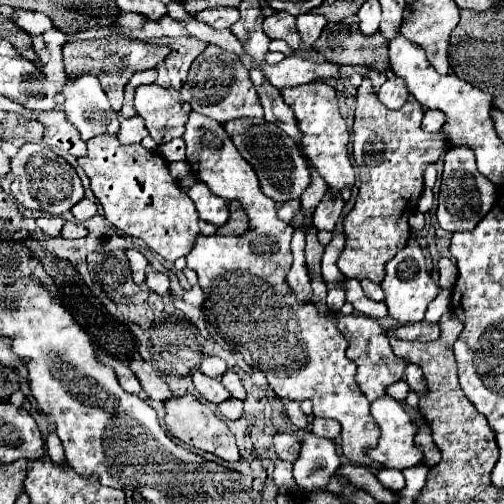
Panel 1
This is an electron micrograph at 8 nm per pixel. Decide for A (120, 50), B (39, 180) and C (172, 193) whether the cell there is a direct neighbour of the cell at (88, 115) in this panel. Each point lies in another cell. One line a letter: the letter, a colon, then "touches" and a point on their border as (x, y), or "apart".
A: touches (101, 87)
B: apart
C: touches (100, 135)

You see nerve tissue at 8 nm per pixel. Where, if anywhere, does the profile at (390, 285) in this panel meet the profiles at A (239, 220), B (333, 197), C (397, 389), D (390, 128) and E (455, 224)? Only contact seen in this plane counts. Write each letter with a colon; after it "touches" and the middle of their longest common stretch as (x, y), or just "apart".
A: apart
B: apart
C: apart
D: touches (391, 259)
E: apart

